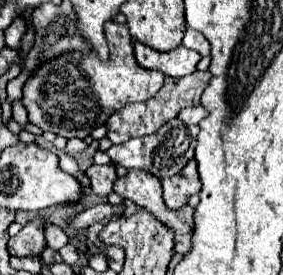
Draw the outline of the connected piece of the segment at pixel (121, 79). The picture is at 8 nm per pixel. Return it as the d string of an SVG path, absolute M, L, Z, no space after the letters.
M107 22L105 26L105 38L111 50L111 58L107 62L99 62L95 52L67 52L51 62L43 64L23 86L23 106L29 112L29 122L39 126L41 130L51 130L57 136L65 138L89 138L91 128L105 124L107 118L115 112L121 110L121 106L127 106L131 102L147 102L151 100L159 88L163 86L163 74L159 70L143 70L133 56L133 38L127 30L125 24L115 24Z

